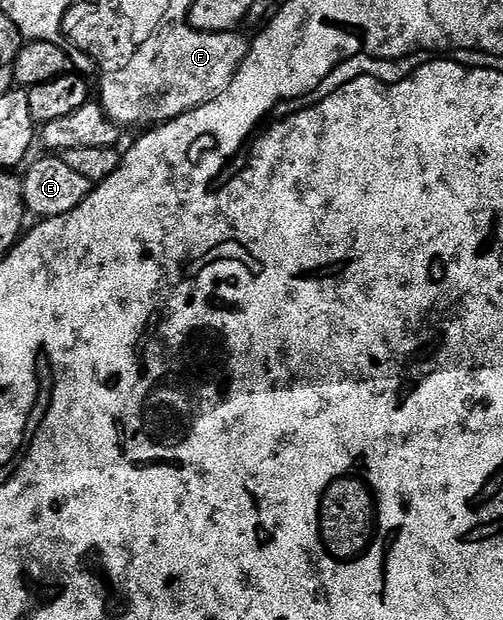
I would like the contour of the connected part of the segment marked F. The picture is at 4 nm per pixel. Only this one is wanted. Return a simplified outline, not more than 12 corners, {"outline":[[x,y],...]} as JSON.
{"outline":[[182,23],[174,53],[98,79],[124,129],[169,123],[221,95],[249,36]]}

